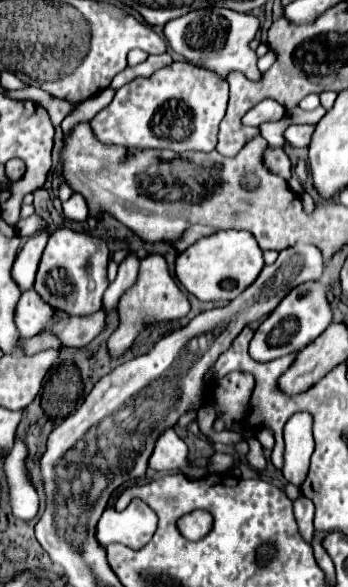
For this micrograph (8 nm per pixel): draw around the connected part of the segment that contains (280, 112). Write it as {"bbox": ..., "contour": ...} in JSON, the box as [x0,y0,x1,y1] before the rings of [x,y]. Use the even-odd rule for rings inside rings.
{"bbox":[242,98,286,126],"contour":[[[266,98],[262,102],[258,102],[252,110],[248,110],[242,118],[242,124],[246,126],[260,126],[264,122],[278,122],[286,116],[286,108],[278,102],[274,102],[272,98]]]}

